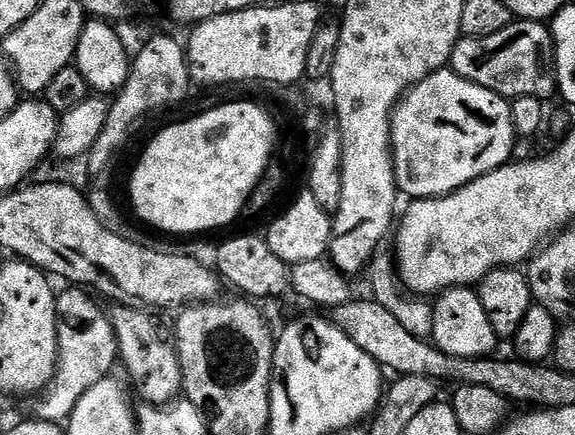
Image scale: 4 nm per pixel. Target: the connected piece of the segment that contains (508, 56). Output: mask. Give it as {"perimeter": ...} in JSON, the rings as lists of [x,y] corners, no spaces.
{"perimeter":[[[532,23],[528,32],[519,37],[508,39],[507,44],[499,52],[488,57],[487,68],[479,68],[475,76],[479,76],[481,86],[488,87],[501,95],[503,92],[528,92],[531,97],[546,98],[555,96],[559,79],[555,73],[555,37],[546,23]]]}

